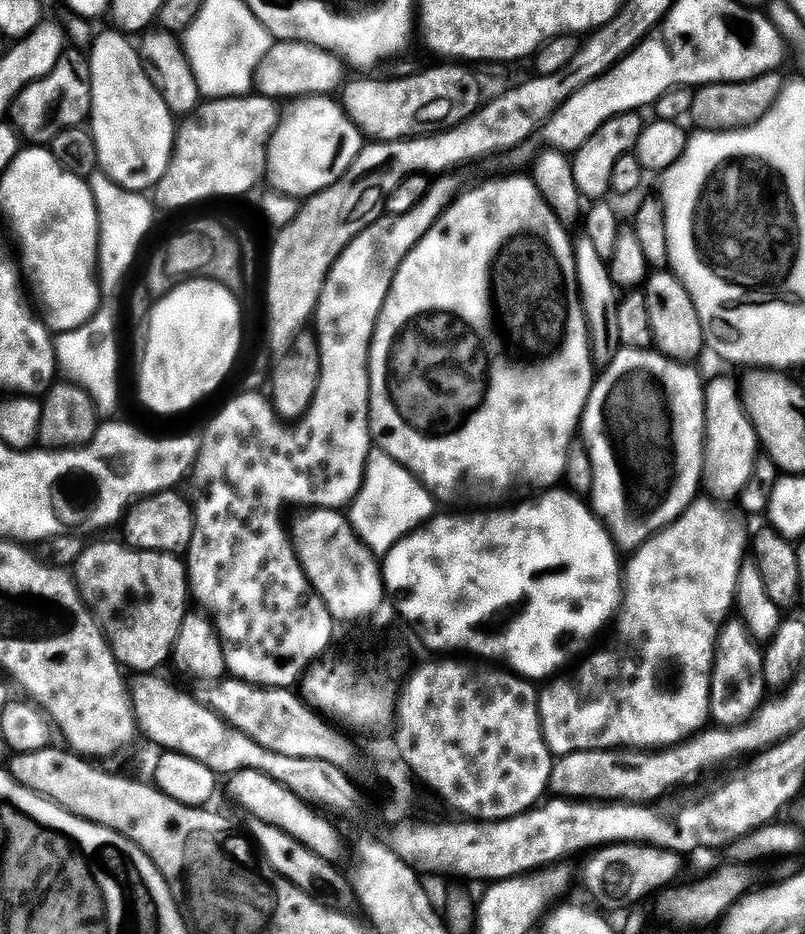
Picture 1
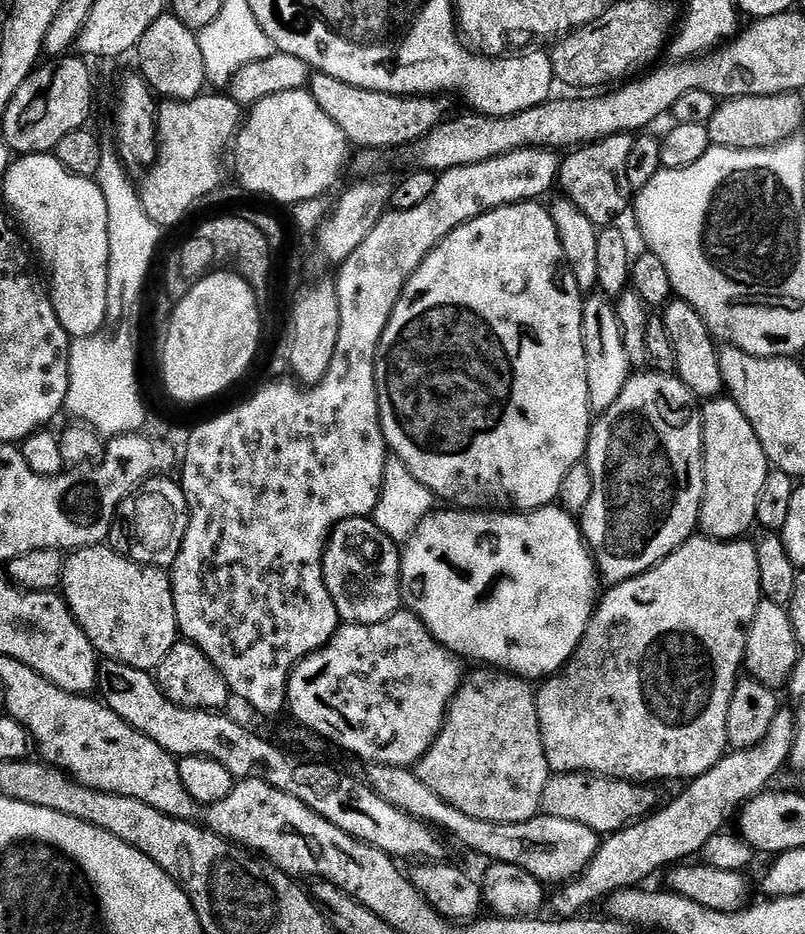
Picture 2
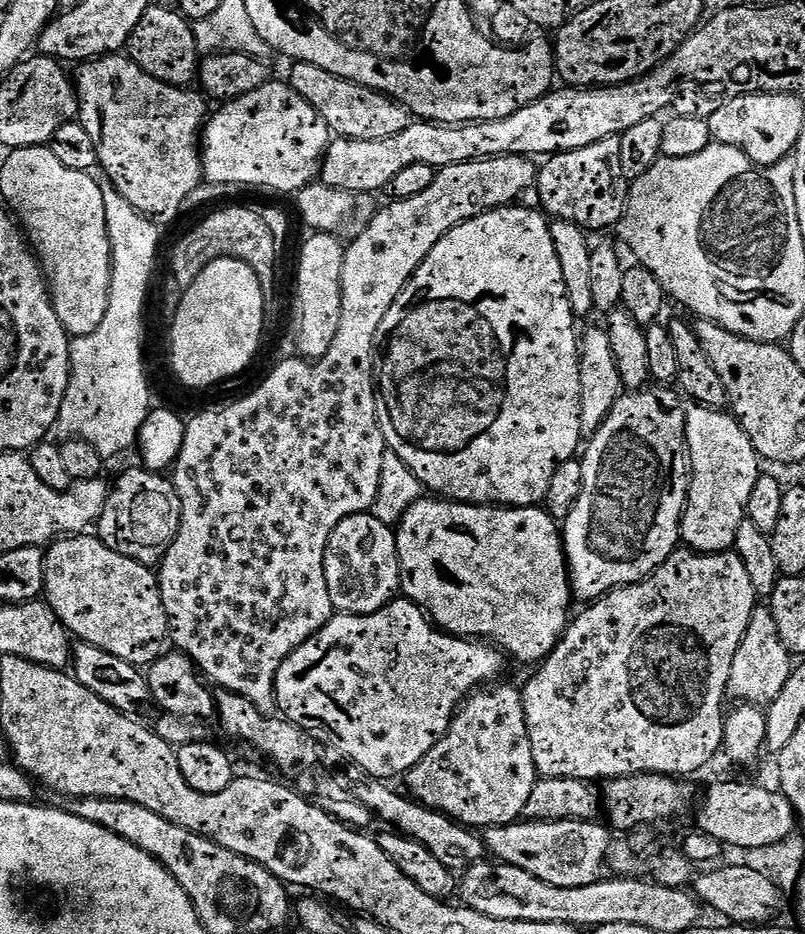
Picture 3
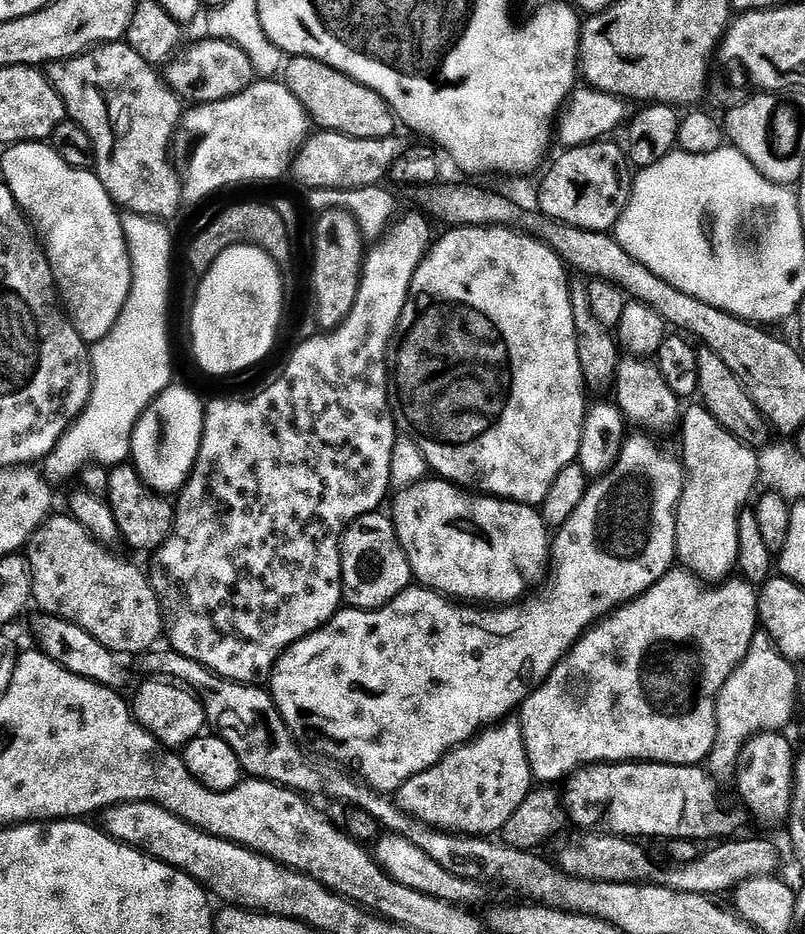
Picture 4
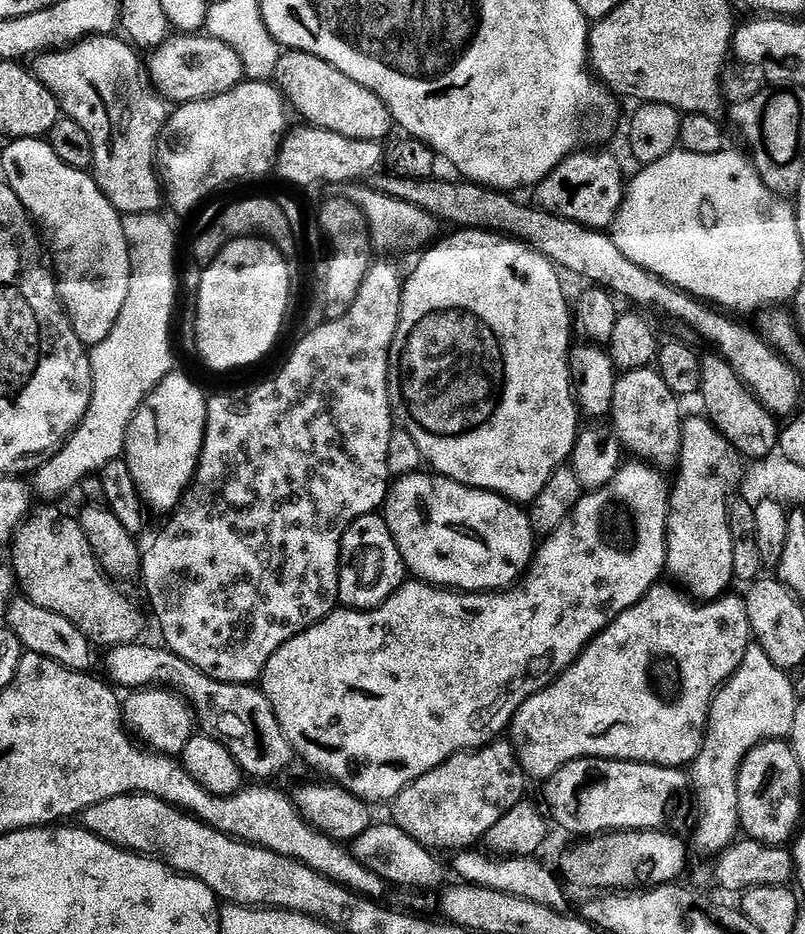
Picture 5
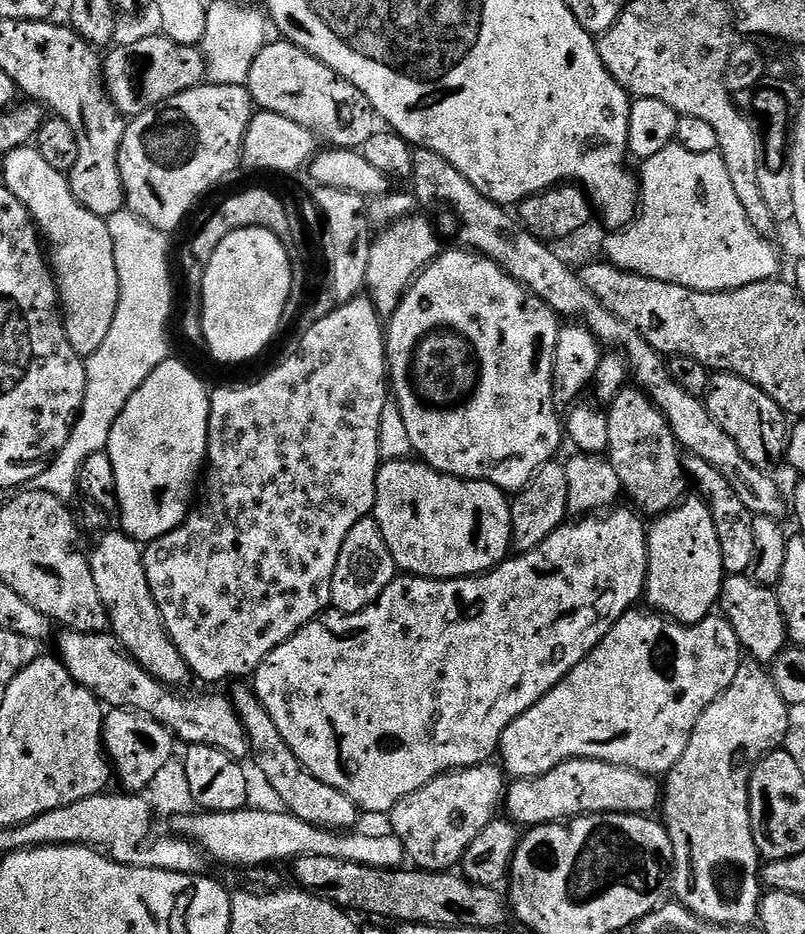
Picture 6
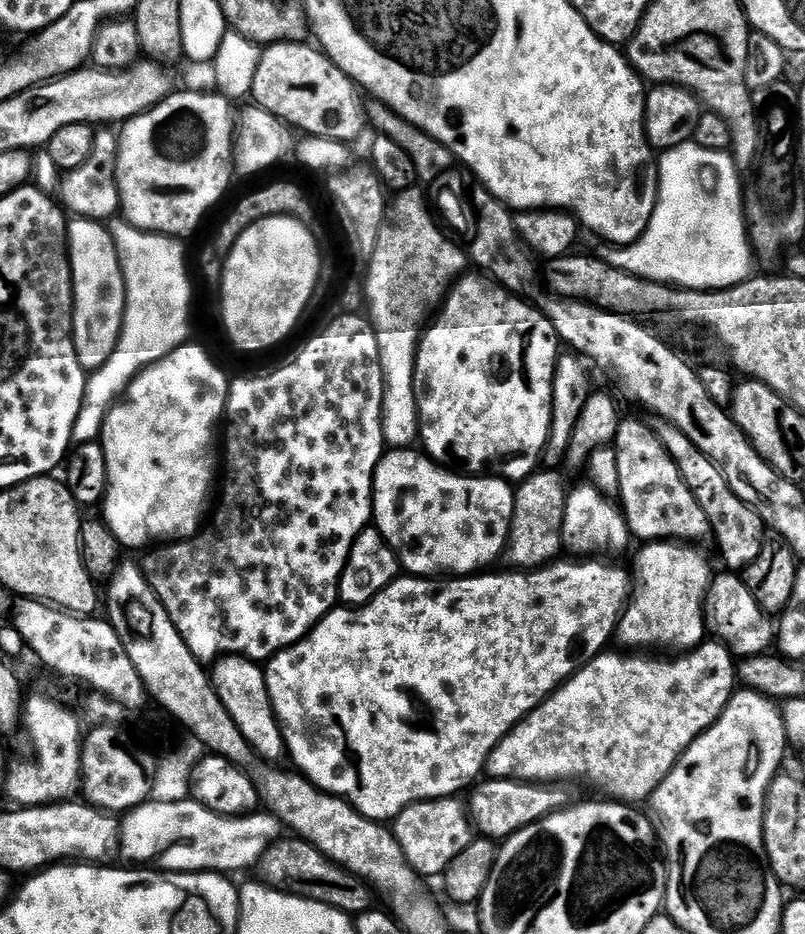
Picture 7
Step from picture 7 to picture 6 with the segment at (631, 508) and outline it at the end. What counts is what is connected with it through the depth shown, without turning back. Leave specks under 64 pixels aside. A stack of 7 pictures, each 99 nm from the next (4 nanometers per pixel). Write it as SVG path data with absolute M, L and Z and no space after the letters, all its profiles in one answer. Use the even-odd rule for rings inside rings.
M625 386L607 409L608 451L620 476L623 491L629 492L648 512L667 514L680 507L685 499L682 449L668 425L668 418L647 392L636 386Z

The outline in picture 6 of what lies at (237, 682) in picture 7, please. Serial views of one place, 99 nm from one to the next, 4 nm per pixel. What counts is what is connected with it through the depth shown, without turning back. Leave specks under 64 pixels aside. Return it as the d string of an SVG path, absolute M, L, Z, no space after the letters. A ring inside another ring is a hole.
M240 682L232 692L230 707L235 715L240 717L244 727L244 735L248 738L251 755L256 755L256 764L264 775L264 780L276 791L283 807L302 822L318 828L329 830L352 830L356 824L358 805L345 792L340 792L334 786L323 784L319 778L304 767L304 763L290 750L290 746L282 738L271 712L260 701L247 683Z

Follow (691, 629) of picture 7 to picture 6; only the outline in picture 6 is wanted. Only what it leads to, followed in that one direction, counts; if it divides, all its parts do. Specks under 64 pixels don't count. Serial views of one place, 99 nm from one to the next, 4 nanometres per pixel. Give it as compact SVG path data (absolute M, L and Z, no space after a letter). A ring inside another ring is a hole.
M685 499L648 532L647 607L685 626L708 619L726 579L716 522L703 499L695 499Z

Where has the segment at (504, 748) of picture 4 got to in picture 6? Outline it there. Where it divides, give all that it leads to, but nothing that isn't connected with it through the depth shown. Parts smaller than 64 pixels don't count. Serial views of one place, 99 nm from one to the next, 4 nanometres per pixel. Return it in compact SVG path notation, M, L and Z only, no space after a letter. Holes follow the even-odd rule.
M485 762L475 768L461 768L451 774L437 776L392 808L391 831L402 842L405 857L413 860L417 869L446 872L463 861L470 842L486 830L488 823L497 815L496 807L501 807L506 795L505 773L497 768L492 762Z

